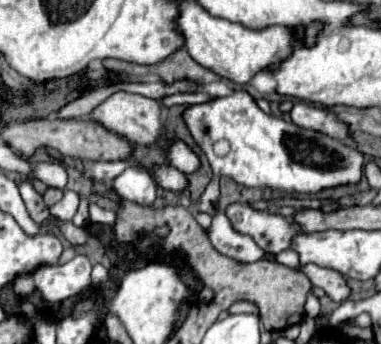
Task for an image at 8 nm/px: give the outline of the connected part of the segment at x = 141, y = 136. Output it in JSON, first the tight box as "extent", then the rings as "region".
{"extent":[90,90,162,146],"region":[[[118,90],[118,92],[110,94],[100,106],[96,106],[90,116],[92,116],[92,120],[104,124],[108,130],[118,130],[118,134],[126,134],[126,138],[130,138],[130,142],[134,142],[134,144],[150,146],[160,140],[162,110],[156,100]]]}

